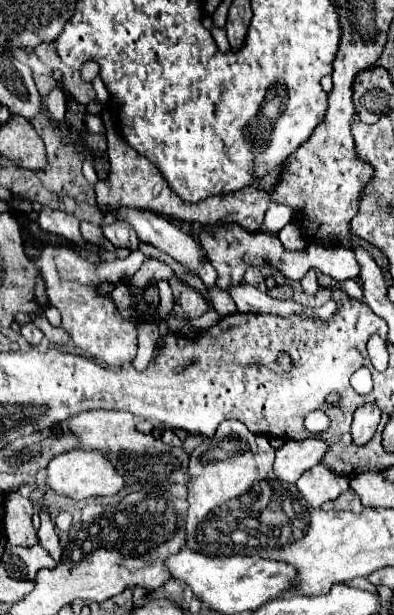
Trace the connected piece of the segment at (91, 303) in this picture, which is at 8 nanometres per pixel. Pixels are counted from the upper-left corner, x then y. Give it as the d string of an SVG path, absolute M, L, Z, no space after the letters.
M46 247L38 261L42 279L46 283L46 293L50 303L62 315L62 327L82 351L106 361L108 365L124 365L136 357L136 323L124 321L110 299L110 295L102 297L96 293L92 285L80 285L72 281L62 281L54 267L54 247Z

